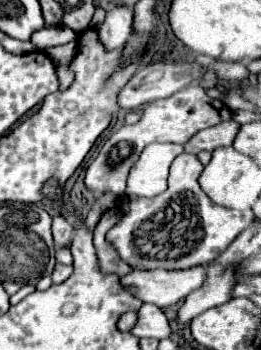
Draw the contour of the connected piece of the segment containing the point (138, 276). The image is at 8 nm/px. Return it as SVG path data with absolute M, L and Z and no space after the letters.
M206 266L188 270L132 270L122 276L122 284L140 300L164 308L186 300L194 288L202 288Z

